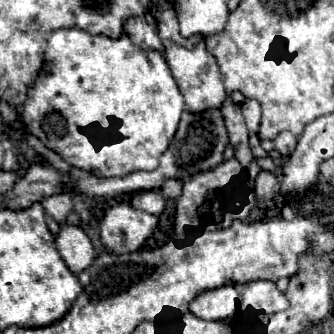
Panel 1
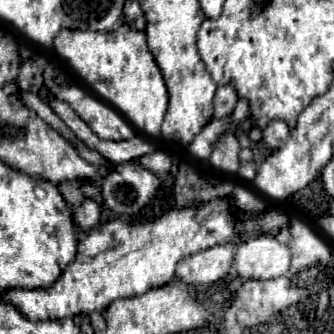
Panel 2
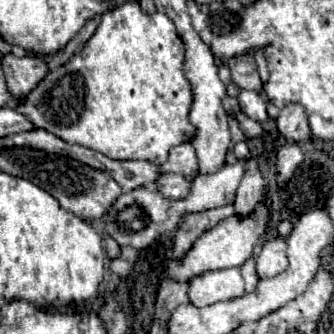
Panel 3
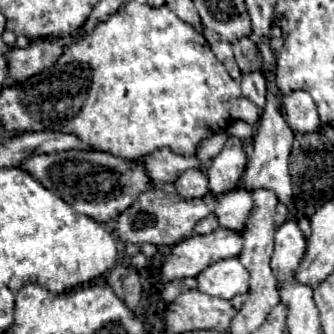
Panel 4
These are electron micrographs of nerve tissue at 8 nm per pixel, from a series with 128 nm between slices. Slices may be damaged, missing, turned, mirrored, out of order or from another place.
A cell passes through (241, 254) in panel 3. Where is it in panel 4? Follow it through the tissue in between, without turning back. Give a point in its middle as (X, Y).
(197, 252)

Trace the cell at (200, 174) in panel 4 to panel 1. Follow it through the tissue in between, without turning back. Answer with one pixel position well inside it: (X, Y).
(151, 201)

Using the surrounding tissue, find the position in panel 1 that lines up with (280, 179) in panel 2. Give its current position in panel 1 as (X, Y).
(291, 181)

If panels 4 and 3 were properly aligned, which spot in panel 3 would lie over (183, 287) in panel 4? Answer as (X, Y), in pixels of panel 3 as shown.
(173, 306)

